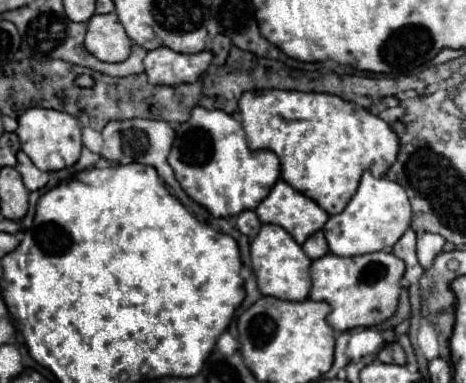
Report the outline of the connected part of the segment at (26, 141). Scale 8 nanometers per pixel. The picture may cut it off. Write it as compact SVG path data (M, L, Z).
M28 109L18 119L16 135L20 137L22 151L32 159L32 163L42 171L60 171L72 167L82 153L82 127L76 117L54 111L54 109Z

